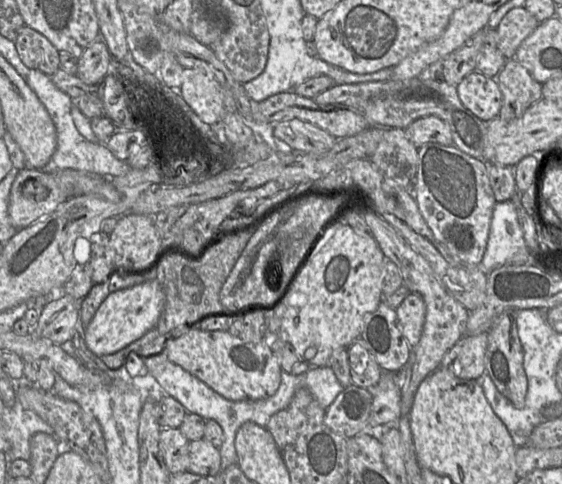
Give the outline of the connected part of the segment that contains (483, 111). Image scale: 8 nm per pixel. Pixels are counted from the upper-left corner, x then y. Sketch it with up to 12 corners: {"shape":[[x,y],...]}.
{"shape":[[474,70],[456,90],[482,121],[498,117],[503,98],[495,78]]}

